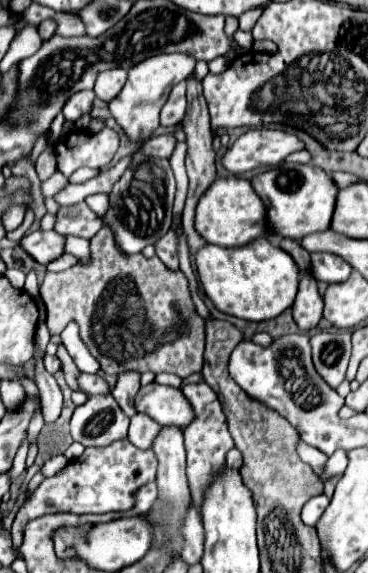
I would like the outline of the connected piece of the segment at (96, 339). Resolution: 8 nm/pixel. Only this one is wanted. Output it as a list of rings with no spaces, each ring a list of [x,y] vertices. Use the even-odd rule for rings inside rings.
[[[107,226],[101,228],[91,238],[91,262],[75,264],[65,272],[45,272],[45,280],[39,288],[39,296],[47,308],[47,326],[51,334],[61,334],[69,320],[75,320],[81,328],[81,340],[101,364],[105,374],[119,374],[131,368],[139,368],[139,372],[171,372],[181,378],[187,378],[203,368],[203,352],[205,352],[205,320],[197,314],[189,282],[181,270],[169,270],[163,262],[153,256],[145,258],[143,254],[121,254],[113,242],[111,230]]]

